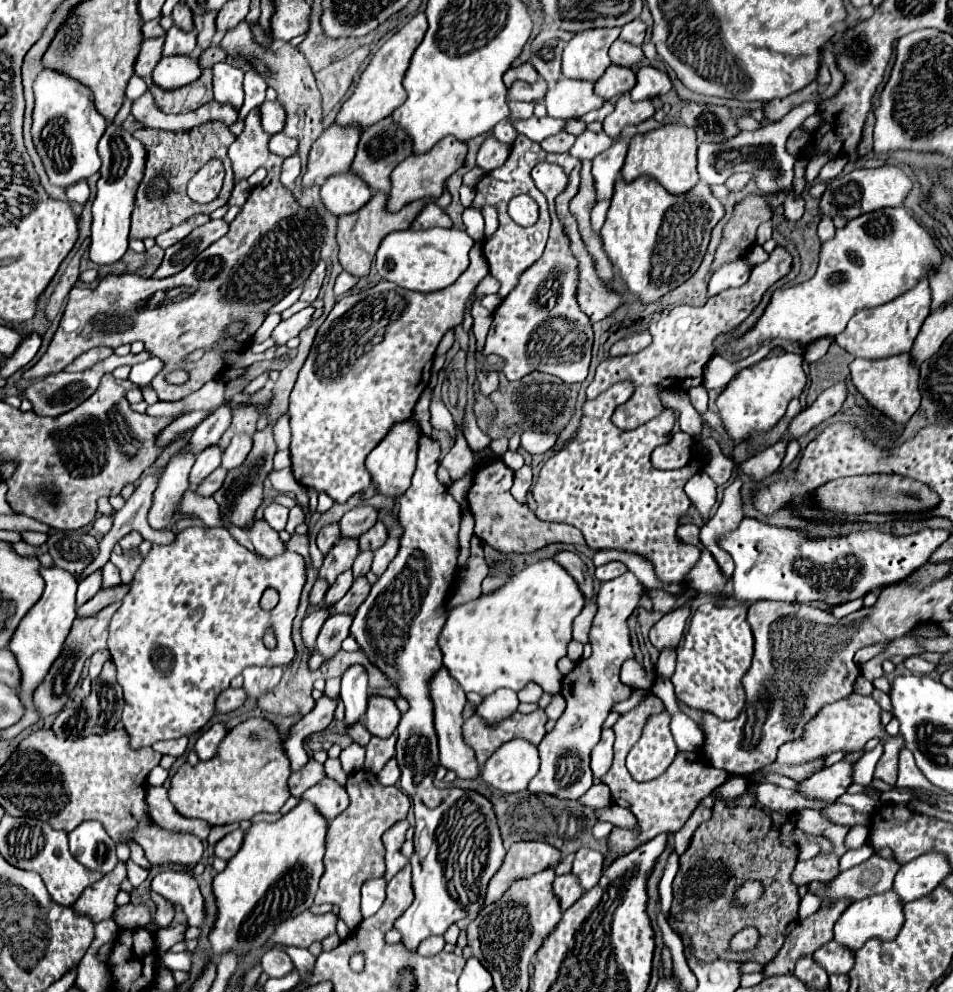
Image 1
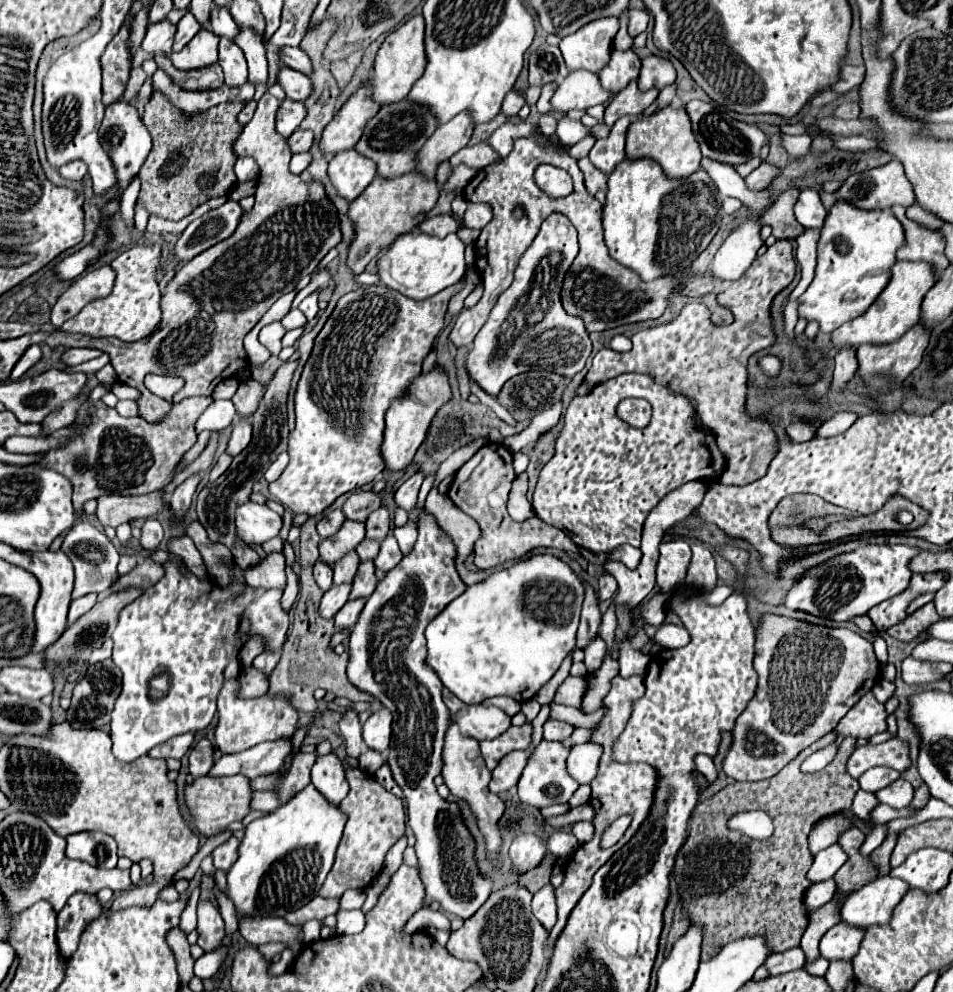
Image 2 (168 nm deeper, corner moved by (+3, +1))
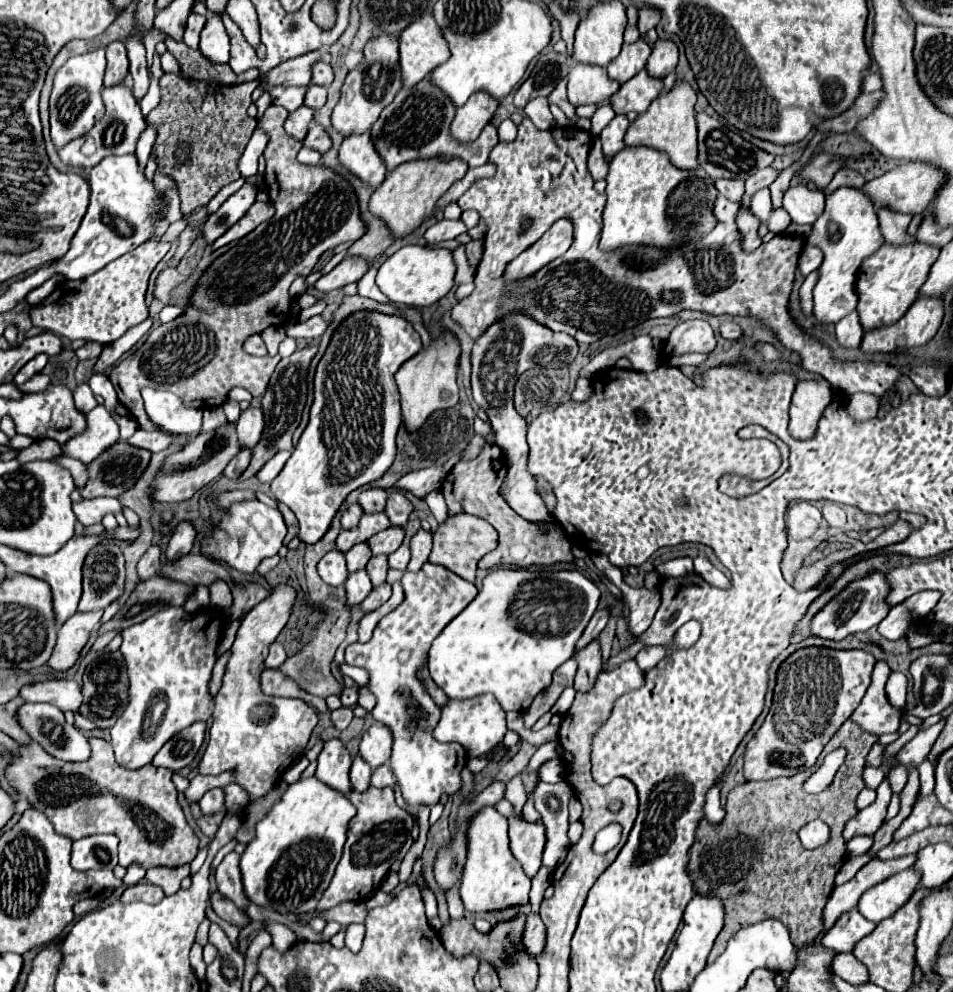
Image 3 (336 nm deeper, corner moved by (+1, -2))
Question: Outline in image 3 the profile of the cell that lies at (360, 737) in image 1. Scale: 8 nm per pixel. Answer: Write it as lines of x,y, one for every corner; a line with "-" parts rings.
382,764
382,766
378,766
374,772
372,772
372,786
376,786
376,788
384,788
384,786
394,786
396,784
396,778
394,778
394,774
392,774
392,768
390,768
390,764

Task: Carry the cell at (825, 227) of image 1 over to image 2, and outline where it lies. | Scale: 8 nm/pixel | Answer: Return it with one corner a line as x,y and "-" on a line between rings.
804,189
796,201
796,207
794,207
794,213
796,213
796,219
800,225
804,225
806,229
820,229
824,225
824,219
826,219
826,209
820,201
820,195
818,191
814,189

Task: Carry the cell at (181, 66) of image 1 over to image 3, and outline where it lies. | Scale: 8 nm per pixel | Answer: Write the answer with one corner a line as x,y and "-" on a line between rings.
221,16
208,18
208,24
204,26
202,36
200,36
198,50
202,52
204,58
208,58
214,64
228,64
230,40
228,40
228,34
226,34
226,28
222,24

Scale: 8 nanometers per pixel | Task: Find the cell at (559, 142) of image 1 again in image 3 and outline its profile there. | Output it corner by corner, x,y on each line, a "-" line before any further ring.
422,80
420,84
416,84
416,88
402,88
396,94
396,98
382,110
380,118
372,124
372,130
370,130
376,152
384,160
386,168
394,170
404,162
430,160
430,158
442,158
442,160
460,158
470,168
486,164
492,148
498,144
498,130
494,128
494,124
488,124
482,130
482,136
478,136
474,142
460,144
450,136
450,122
454,114
456,114
456,108
452,108
452,102
448,102
448,96
442,96
442,92
436,92
436,88
428,84
428,80

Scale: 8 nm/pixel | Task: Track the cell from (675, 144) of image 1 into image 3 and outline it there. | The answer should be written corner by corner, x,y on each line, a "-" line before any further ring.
676,84
668,94
660,94
650,108
640,114
628,128
624,142
626,146
648,146
668,154
670,162
680,170
698,168
698,140
696,140
696,118
694,118
696,92
686,84

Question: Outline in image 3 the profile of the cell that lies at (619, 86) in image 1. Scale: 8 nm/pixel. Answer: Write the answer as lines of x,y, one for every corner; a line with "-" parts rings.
640,38
634,44
624,44
618,58
608,64
608,78
620,84
628,82
632,76
644,70
648,56
650,56
650,46
646,44
644,38

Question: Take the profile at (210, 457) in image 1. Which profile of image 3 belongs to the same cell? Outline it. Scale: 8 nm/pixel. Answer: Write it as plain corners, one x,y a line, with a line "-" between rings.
180,520
180,522
174,526
172,538
170,538
168,548
166,548
168,560
176,560
176,558
188,554
188,552
192,550
194,538
196,538
196,528
194,528
194,524
192,524
190,520

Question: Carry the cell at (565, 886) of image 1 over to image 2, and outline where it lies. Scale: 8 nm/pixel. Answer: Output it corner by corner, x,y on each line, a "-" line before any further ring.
546,885
532,897
532,913
544,925
544,929
552,929
556,923
556,899
554,887

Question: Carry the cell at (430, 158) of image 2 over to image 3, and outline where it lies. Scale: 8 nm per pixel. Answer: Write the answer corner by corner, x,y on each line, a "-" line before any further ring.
476,92
476,96
472,96
472,100
464,104
464,108
456,110
450,134
462,144
474,142
480,136
482,128
492,120
496,108
498,108
496,100
488,100
484,92

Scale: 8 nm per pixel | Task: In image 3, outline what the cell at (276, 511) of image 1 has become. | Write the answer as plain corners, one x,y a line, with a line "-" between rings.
252,500
252,502
238,502
228,508
228,516
220,522
218,528
214,528
212,536
202,540
202,552
212,558
224,560
228,566
232,566
238,572
252,574
262,558
274,556
282,540
286,536
286,524
278,510

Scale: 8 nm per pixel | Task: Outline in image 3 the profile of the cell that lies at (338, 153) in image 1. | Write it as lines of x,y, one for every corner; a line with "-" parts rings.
398,34
370,40
364,48
364,60
346,76
340,102
332,112
332,126
342,136
368,132
370,126
380,116
382,108
394,100
400,88
402,84
400,84
400,68
398,68

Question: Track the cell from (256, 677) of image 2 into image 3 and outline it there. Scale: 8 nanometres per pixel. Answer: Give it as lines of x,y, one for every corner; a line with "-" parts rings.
264,670
260,676
260,688
264,694
272,694
272,696
286,696
286,698
302,698
304,702
312,704
318,708
318,712
330,712
328,706
324,704
324,700
318,700
316,696
304,692
298,688
298,684
284,676
280,670

